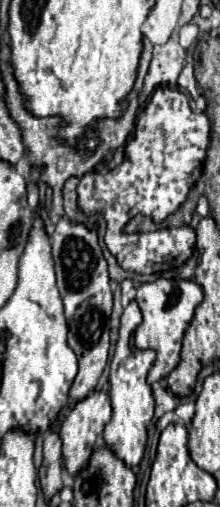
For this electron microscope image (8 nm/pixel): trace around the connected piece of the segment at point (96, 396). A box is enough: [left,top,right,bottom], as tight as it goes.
[60,390,110,476]

